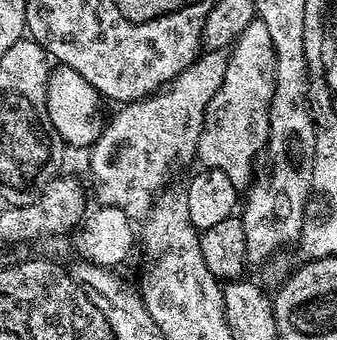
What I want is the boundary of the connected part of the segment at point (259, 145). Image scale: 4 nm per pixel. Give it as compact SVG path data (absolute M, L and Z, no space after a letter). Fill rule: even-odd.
M257 19L248 23L229 52L224 81L208 103L196 157L199 162L203 161L201 164L205 168L224 171L238 190L246 191L255 176L254 160L258 152L267 148L269 139L269 107L274 95L274 48L268 27Z

